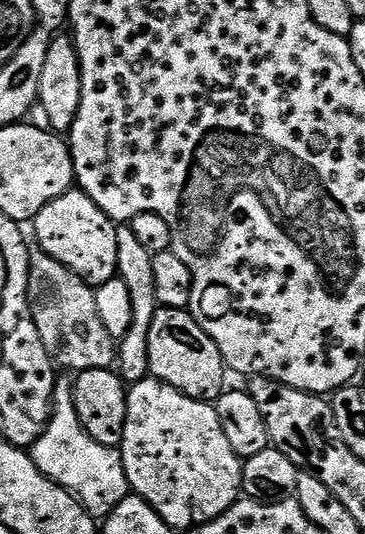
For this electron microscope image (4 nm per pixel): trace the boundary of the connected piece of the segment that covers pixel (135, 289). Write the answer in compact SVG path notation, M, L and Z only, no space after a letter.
M121 226L117 229L117 276L127 282L127 290L131 290L131 330L127 330L116 349L115 368L126 385L132 386L149 376L147 334L151 334L151 318L155 318L159 305L155 294L153 253L148 252L139 243L139 238L135 238L135 230L131 226Z

